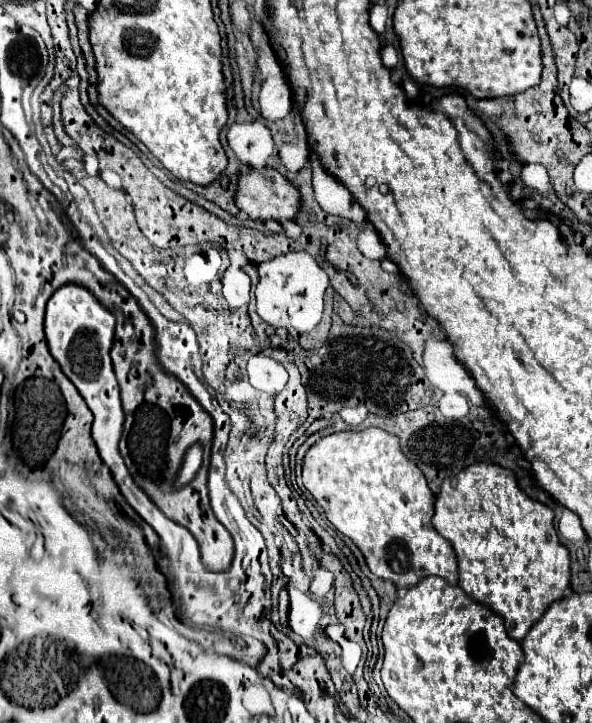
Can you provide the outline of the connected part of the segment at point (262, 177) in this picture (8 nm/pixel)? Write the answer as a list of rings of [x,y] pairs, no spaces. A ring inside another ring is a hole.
[[[247,169],[239,175],[237,181],[237,193],[235,193],[235,205],[245,211],[251,219],[259,221],[281,221],[281,219],[293,219],[299,213],[299,191],[289,185],[289,181],[275,169]]]

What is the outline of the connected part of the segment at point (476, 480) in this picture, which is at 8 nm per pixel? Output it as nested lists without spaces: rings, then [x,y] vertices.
[[[475,463],[465,471],[449,477],[441,485],[441,493],[435,501],[433,525],[455,549],[459,561],[459,587],[473,597],[473,601],[493,609],[505,621],[509,637],[519,643],[525,639],[533,623],[545,613],[545,609],[565,597],[571,583],[569,551],[559,543],[553,527],[553,511],[539,501],[529,499],[515,481],[513,471],[495,463]]]

